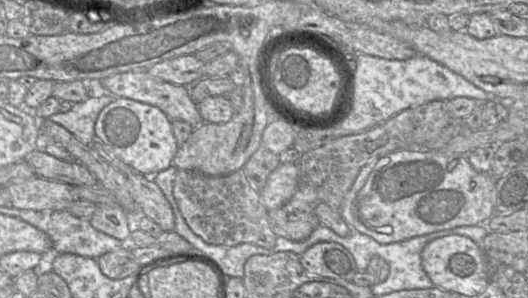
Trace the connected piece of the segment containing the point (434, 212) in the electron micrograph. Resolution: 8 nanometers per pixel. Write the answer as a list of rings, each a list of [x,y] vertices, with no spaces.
[[[396,150],[371,159],[359,172],[344,197],[340,214],[352,231],[389,244],[439,230],[486,224],[494,215],[496,179],[491,172],[477,172],[465,154],[445,155],[437,150]]]

